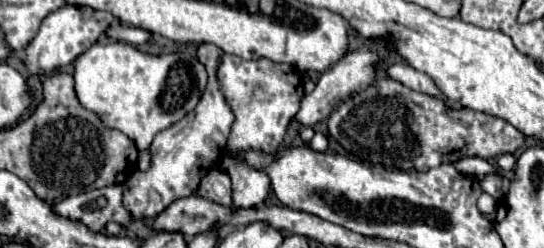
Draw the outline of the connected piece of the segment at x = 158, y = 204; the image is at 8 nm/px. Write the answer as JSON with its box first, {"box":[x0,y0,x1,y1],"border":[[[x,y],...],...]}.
{"box":[123,43,235,221],"border":[[[203,43],[199,47],[197,57],[207,67],[207,73],[209,73],[209,85],[207,85],[201,101],[179,123],[161,131],[153,139],[151,151],[149,151],[151,153],[149,169],[133,173],[133,177],[129,177],[129,181],[125,183],[123,205],[125,205],[125,211],[135,221],[155,217],[163,209],[167,209],[167,205],[171,205],[173,201],[193,195],[197,191],[203,175],[213,167],[213,161],[217,161],[217,157],[221,155],[221,151],[227,143],[229,131],[231,131],[231,123],[235,119],[233,111],[229,109],[229,105],[225,103],[225,99],[219,91],[219,83],[215,77],[221,55],[223,55],[223,51],[211,43]]]}

